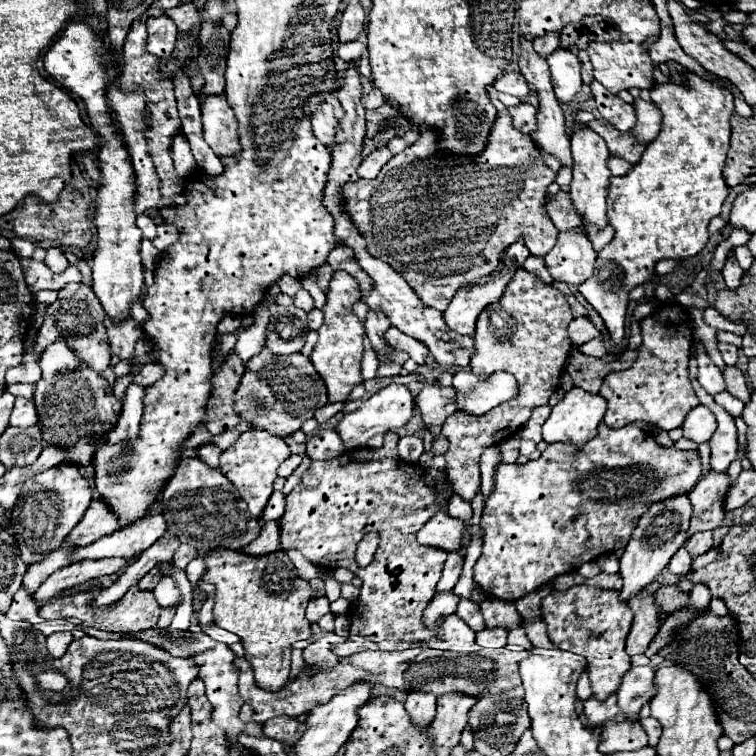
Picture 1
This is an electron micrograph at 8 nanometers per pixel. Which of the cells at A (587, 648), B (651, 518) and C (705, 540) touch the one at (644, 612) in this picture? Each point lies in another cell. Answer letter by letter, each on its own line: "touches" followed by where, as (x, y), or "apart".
A: touches (629, 630)
B: touches (637, 595)
C: apart

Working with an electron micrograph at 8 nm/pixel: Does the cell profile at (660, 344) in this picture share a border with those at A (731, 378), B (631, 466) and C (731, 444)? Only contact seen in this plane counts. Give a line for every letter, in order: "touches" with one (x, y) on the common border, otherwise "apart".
A: apart
B: touches (616, 428)
C: touches (695, 392)

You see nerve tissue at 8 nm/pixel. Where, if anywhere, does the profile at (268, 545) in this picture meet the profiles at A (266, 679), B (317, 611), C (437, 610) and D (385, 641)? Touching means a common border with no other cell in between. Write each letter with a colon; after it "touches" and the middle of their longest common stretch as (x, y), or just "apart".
A: touches (260, 554)
B: apart
C: apart
D: touches (279, 533)

